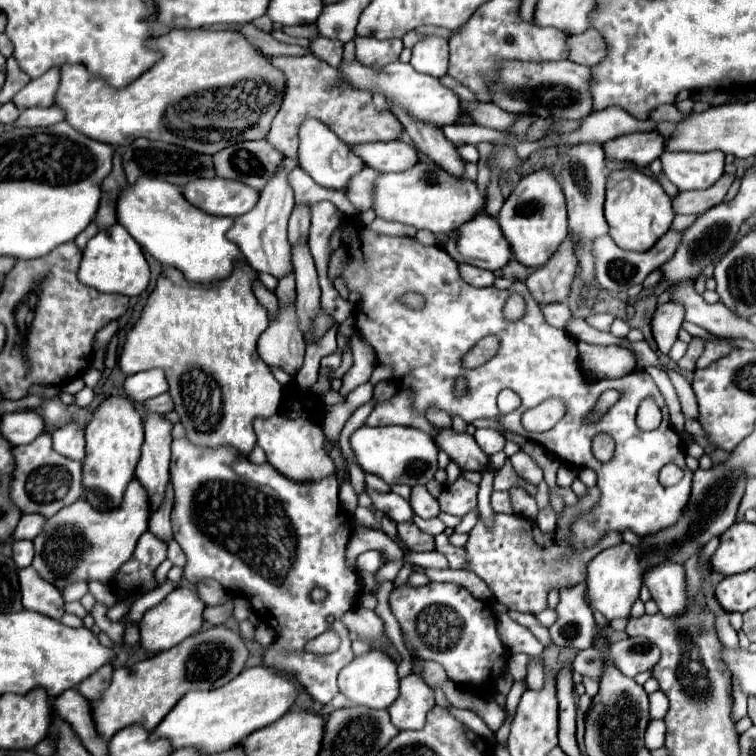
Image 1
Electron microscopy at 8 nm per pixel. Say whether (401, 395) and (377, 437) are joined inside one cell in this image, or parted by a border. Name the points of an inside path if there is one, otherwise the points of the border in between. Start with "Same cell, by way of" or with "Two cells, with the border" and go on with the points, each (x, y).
Two cells, with the border (365, 425), (369, 427), (384, 427), (391, 425), (411, 426), (412, 428), (423, 430), (425, 433), (428, 433), (430, 434), (430, 436), (434, 437)

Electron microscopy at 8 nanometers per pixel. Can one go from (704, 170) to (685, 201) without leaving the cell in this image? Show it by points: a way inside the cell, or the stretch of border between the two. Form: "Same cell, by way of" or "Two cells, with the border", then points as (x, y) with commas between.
Two cells, with the border (680, 191), (696, 191), (710, 188), (710, 186), (713, 186), (725, 173)

